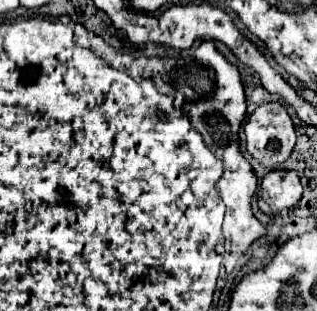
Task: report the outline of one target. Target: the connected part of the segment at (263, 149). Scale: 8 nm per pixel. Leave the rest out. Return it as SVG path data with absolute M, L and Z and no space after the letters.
M280 102L258 106L246 120L246 150L264 166L282 166L292 154L296 134L290 114Z

